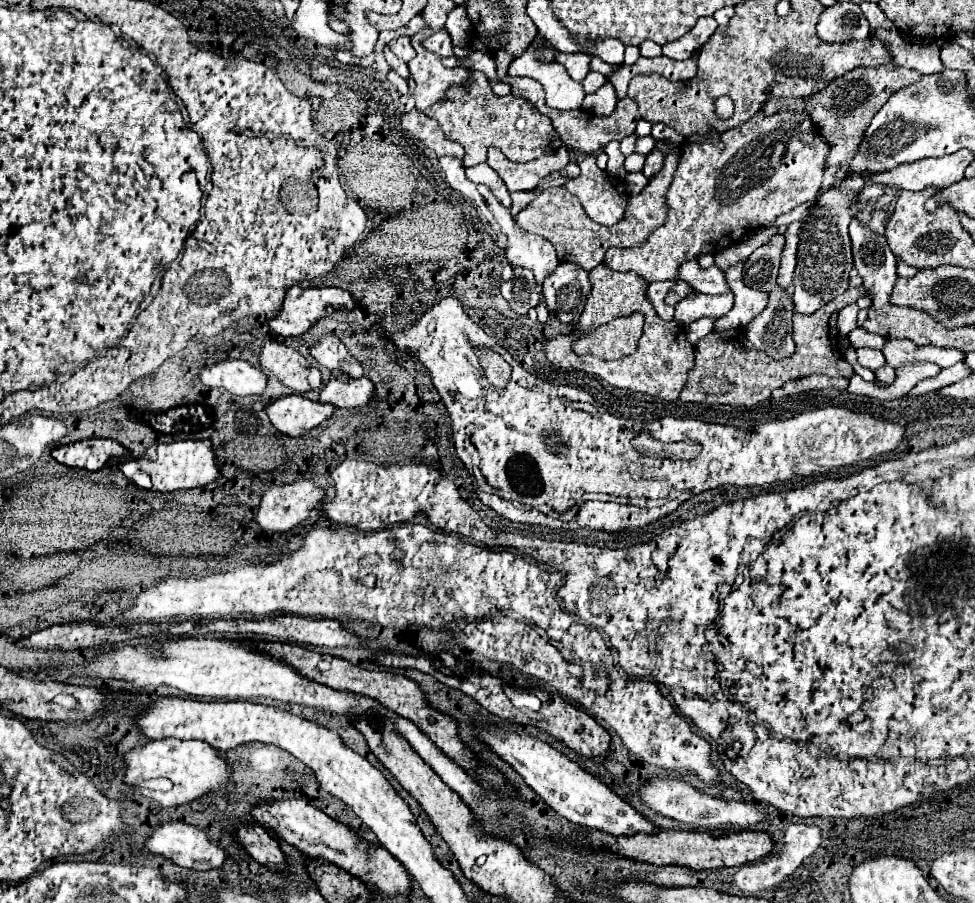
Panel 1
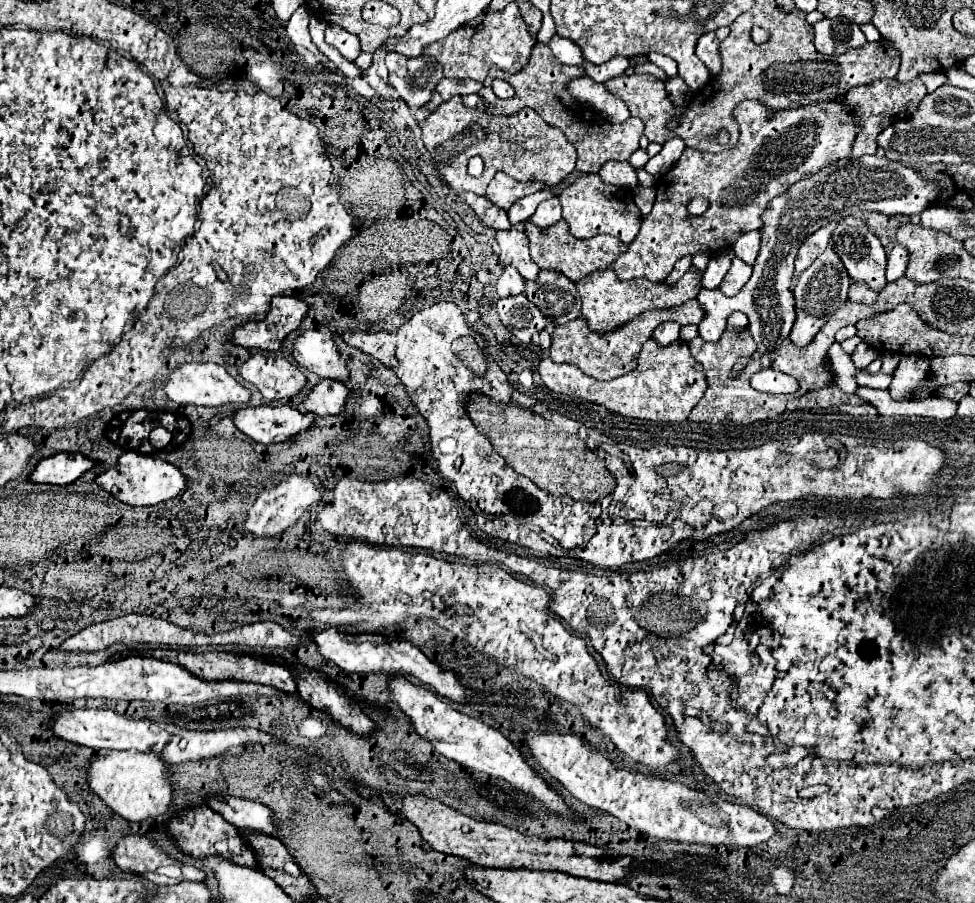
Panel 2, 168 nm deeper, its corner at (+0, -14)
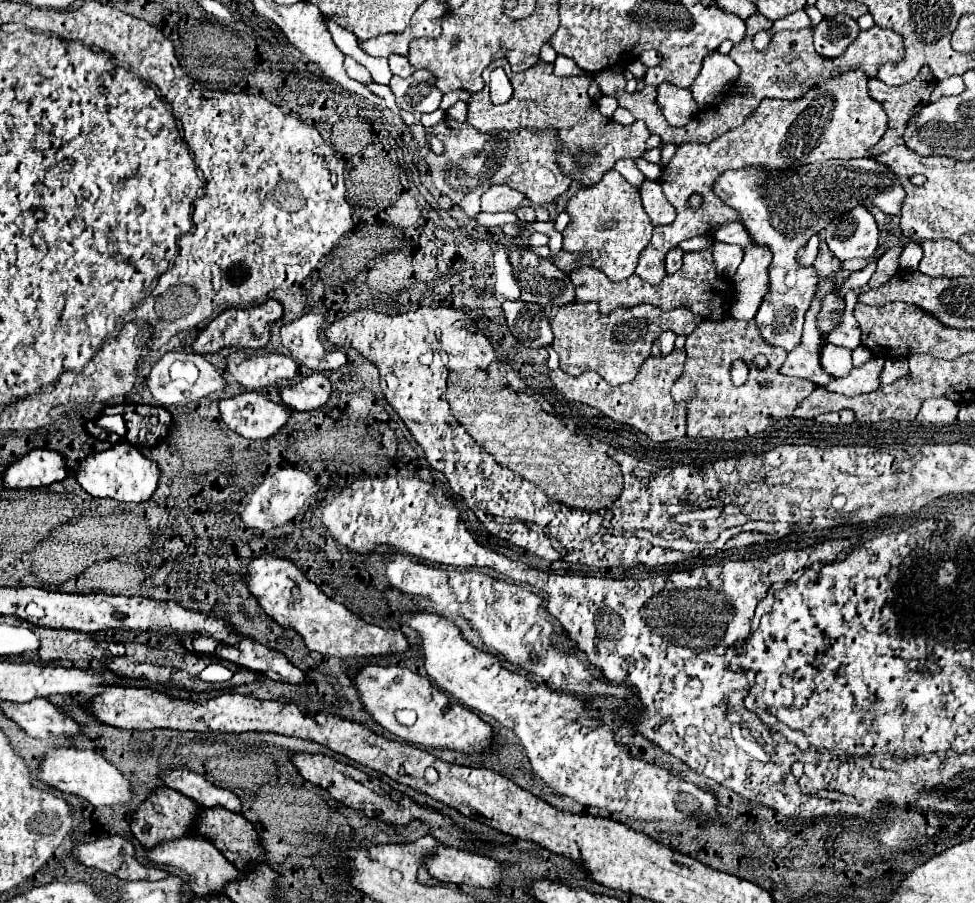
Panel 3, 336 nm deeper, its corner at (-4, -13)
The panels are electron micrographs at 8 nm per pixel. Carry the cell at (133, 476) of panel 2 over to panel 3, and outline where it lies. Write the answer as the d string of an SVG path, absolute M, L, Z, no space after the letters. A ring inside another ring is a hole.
M122 441L116 443L114 447L102 451L102 453L94 453L88 457L88 461L84 461L76 471L76 479L78 483L94 497L108 497L108 499L116 499L116 501L124 501L124 503L144 503L148 501L160 481L160 467L156 461L146 459L136 447L132 447L130 443Z

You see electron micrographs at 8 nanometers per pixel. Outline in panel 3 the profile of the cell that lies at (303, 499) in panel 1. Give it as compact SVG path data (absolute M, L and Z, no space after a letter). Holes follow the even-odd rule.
M294 467L280 469L280 471L272 473L272 475L266 475L264 481L254 489L254 493L250 495L248 505L240 511L240 519L248 527L262 529L262 531L268 531L268 529L274 529L274 527L282 527L288 521L292 521L300 513L304 503L316 493L318 493L318 483L306 471L294 469Z

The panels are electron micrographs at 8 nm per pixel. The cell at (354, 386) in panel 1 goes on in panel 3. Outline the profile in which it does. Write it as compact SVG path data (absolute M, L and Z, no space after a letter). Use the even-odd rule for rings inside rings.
M312 373L304 377L298 385L280 389L282 403L294 411L312 411L328 403L332 393L332 383L322 373Z

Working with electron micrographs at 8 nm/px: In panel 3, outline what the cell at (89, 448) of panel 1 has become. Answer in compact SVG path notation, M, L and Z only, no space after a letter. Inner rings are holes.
M34 449L12 463L4 475L4 487L28 489L64 481L70 475L66 459L60 451Z

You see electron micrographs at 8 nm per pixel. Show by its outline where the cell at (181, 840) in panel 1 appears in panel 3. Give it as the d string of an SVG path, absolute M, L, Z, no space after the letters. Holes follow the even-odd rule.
M112 835L94 843L82 843L74 855L88 867L96 867L126 881L156 881L170 875L164 869L142 865L136 859L134 845L122 835Z

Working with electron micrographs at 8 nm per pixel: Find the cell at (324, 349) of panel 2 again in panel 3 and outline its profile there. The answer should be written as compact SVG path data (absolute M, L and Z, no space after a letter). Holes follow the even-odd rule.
M304 315L280 329L282 345L312 371L328 371L346 365L346 353L324 347L320 331L324 327L322 315Z

